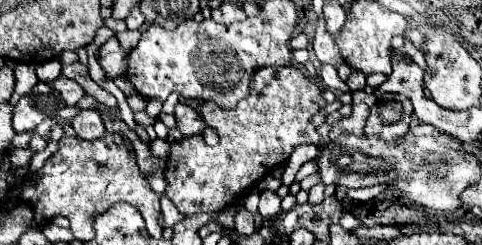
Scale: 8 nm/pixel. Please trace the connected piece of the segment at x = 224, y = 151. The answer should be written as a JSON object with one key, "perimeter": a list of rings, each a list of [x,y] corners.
{"perimeter":[[[288,65],[258,69],[252,77],[250,95],[234,109],[222,109],[216,103],[204,103],[198,109],[206,125],[214,127],[220,135],[220,143],[216,147],[204,145],[202,135],[184,137],[180,143],[170,145],[172,149],[166,159],[164,173],[168,183],[166,195],[184,215],[220,211],[224,205],[246,195],[252,183],[268,175],[266,171],[286,161],[296,145],[318,143],[320,137],[308,119],[324,105],[326,101],[320,97],[320,85],[306,77],[298,67]]]}

